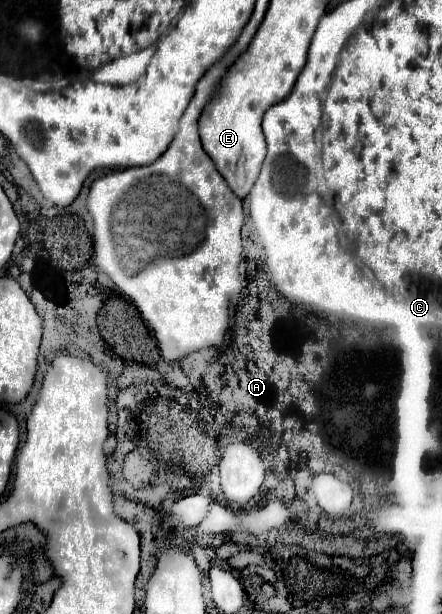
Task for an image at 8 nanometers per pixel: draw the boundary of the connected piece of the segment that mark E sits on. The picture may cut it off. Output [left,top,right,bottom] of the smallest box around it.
[199,25,317,199]

